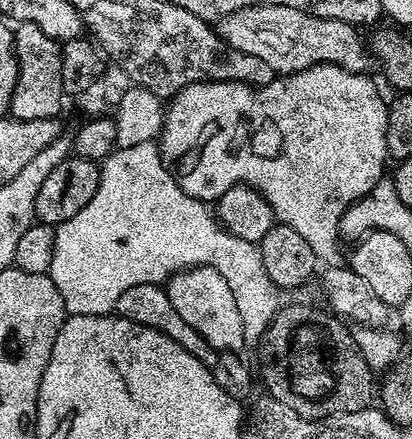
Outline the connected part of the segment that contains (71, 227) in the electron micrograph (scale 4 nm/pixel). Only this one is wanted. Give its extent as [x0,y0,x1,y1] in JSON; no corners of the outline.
[47,143,278,345]

